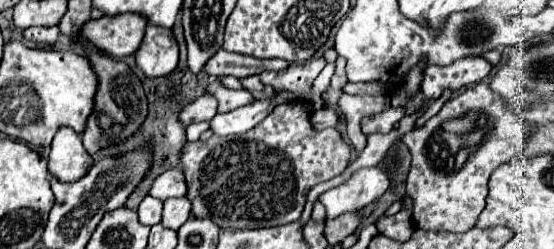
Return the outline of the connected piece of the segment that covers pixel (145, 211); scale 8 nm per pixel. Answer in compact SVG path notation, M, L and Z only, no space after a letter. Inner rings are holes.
M146 196L142 200L140 208L138 208L138 216L140 216L140 222L146 224L146 226L160 224L160 220L162 220L162 200Z

